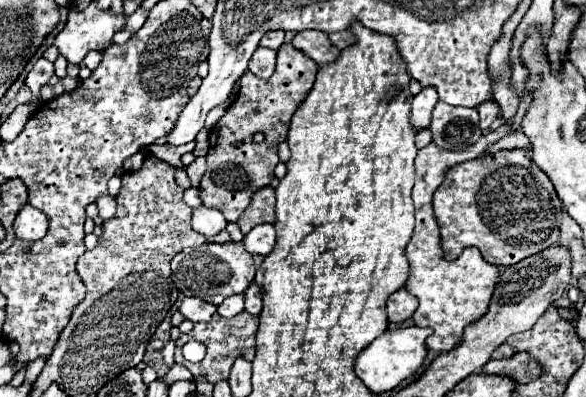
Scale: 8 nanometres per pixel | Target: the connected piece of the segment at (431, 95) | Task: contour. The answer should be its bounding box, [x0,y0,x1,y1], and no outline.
[411,87,437,129]

